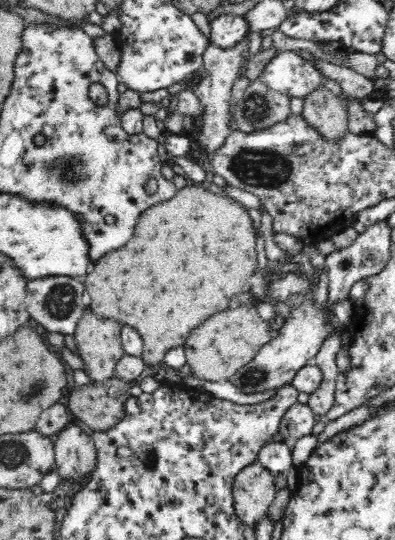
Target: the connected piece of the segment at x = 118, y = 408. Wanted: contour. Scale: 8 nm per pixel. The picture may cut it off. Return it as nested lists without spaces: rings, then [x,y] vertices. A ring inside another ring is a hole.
[[[163,361],[156,366],[145,366],[136,380],[130,380],[130,382],[113,376],[111,379],[104,380],[100,384],[76,385],[68,396],[67,408],[70,410],[71,416],[91,432],[103,431],[104,429],[110,428],[124,416],[126,401],[131,397],[130,390],[134,386],[139,386],[140,380],[144,376],[156,376],[156,370],[162,364]]]

